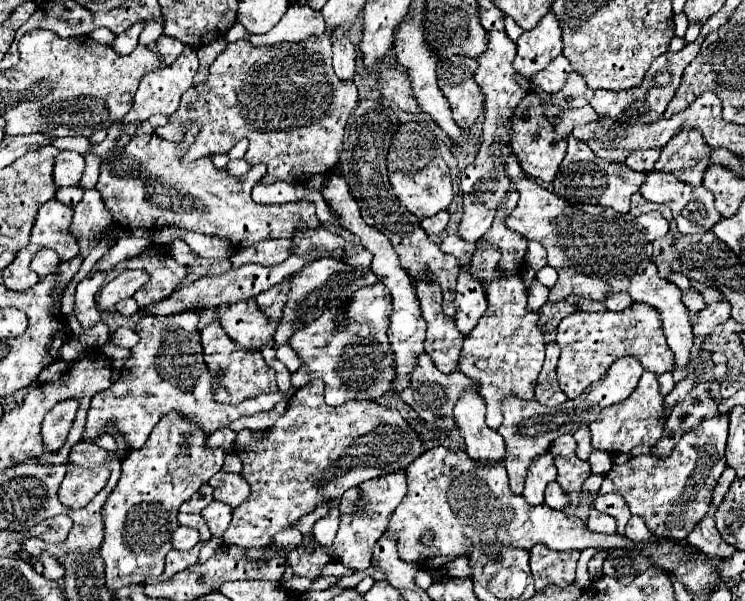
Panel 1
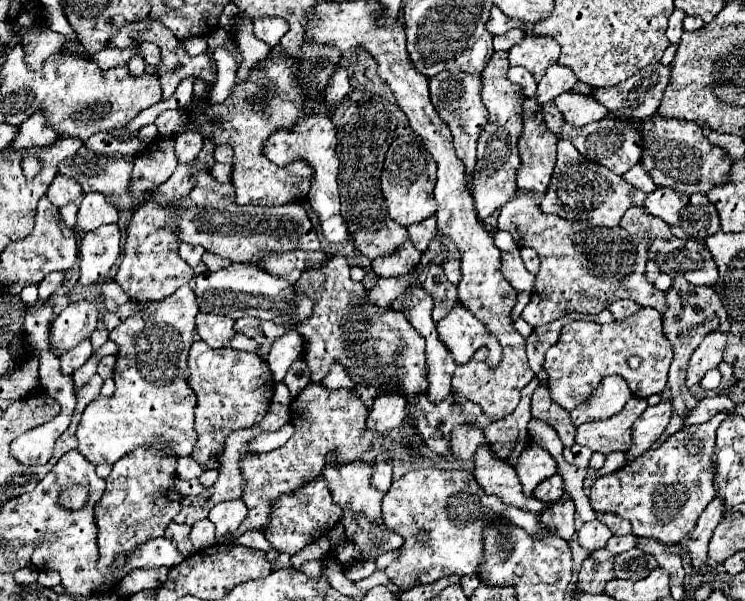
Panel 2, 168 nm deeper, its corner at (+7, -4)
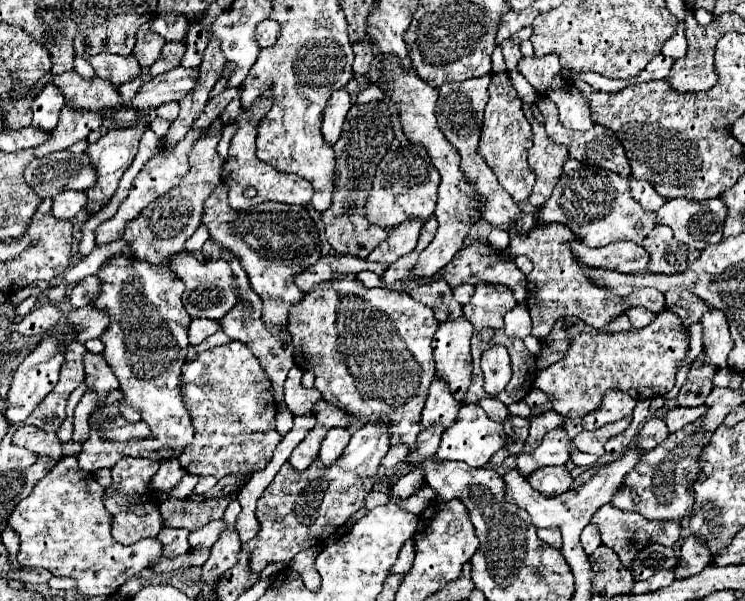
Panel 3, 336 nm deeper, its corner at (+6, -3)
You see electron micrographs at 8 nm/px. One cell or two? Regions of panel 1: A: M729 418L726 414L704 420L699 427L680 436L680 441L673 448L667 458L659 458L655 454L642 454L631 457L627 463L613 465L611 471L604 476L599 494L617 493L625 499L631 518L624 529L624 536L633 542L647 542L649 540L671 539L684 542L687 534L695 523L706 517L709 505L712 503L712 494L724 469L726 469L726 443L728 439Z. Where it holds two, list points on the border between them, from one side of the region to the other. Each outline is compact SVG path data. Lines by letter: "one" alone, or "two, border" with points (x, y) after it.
A: two, border (632, 514), (637, 514), (656, 538)

